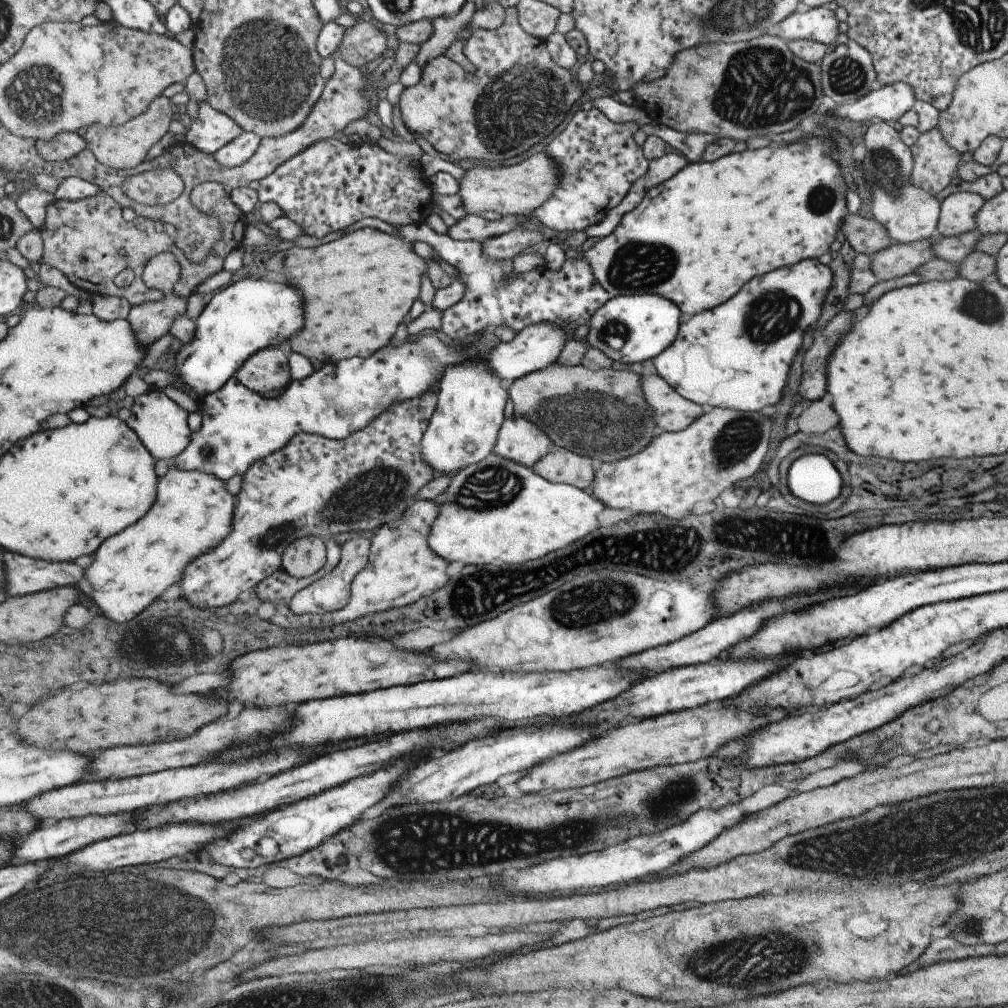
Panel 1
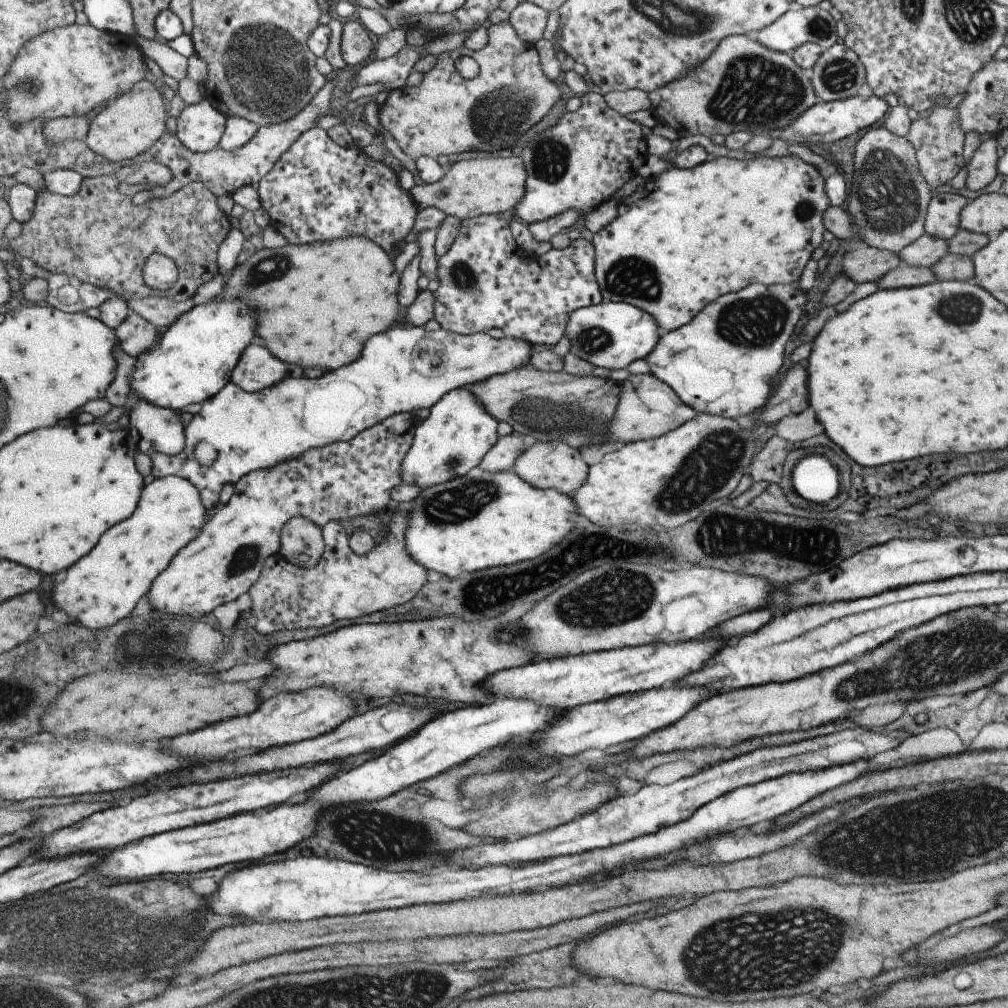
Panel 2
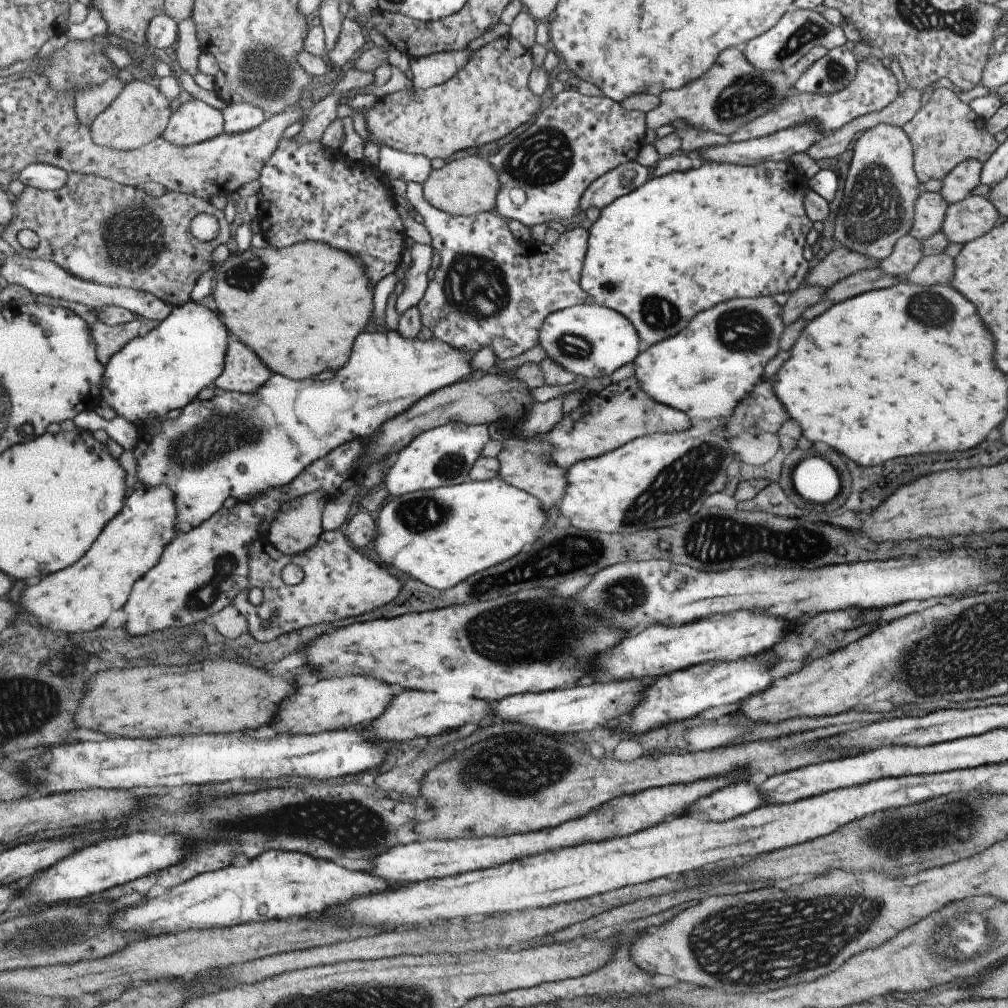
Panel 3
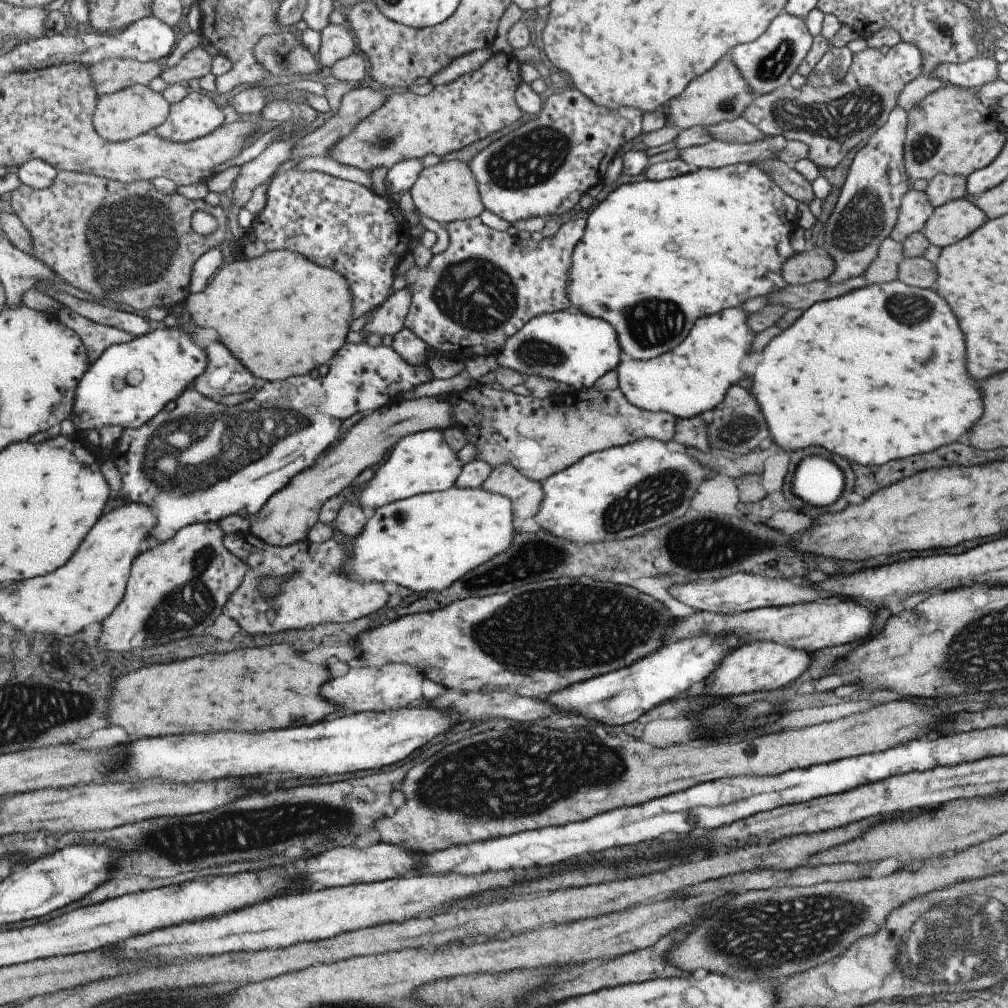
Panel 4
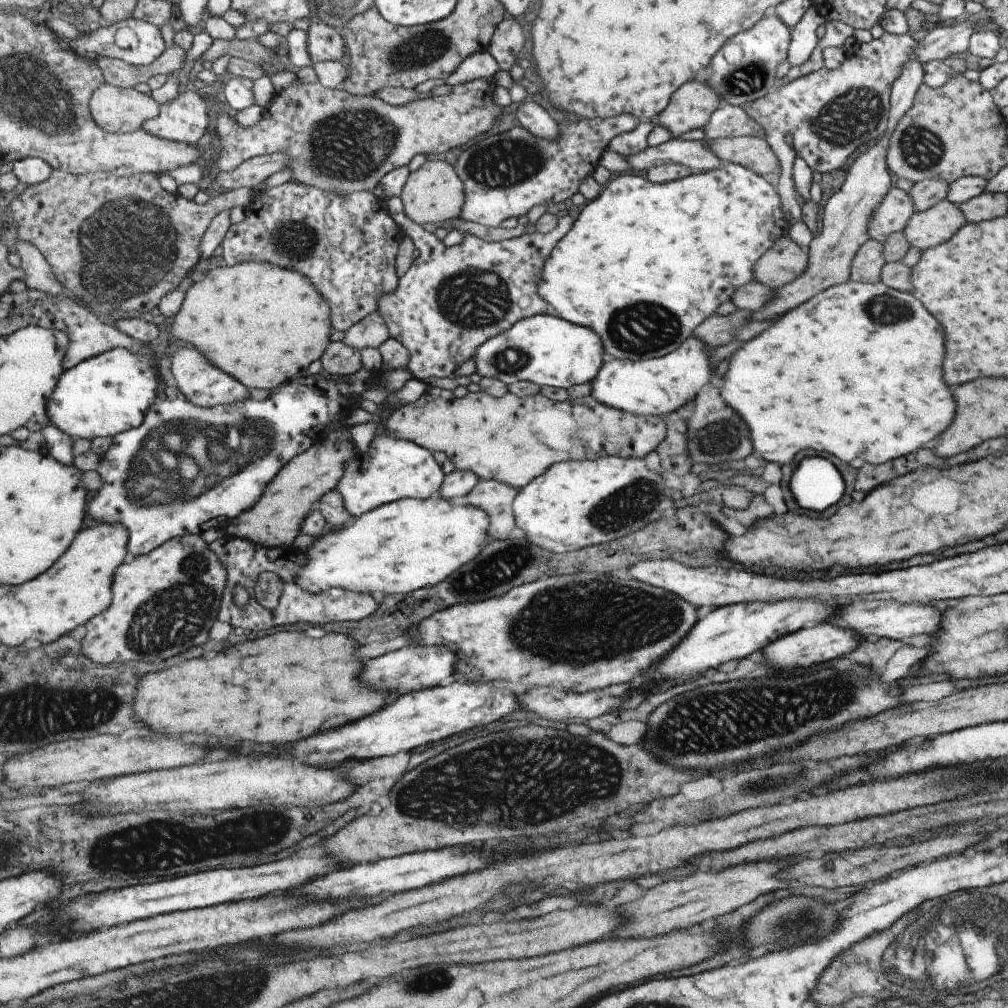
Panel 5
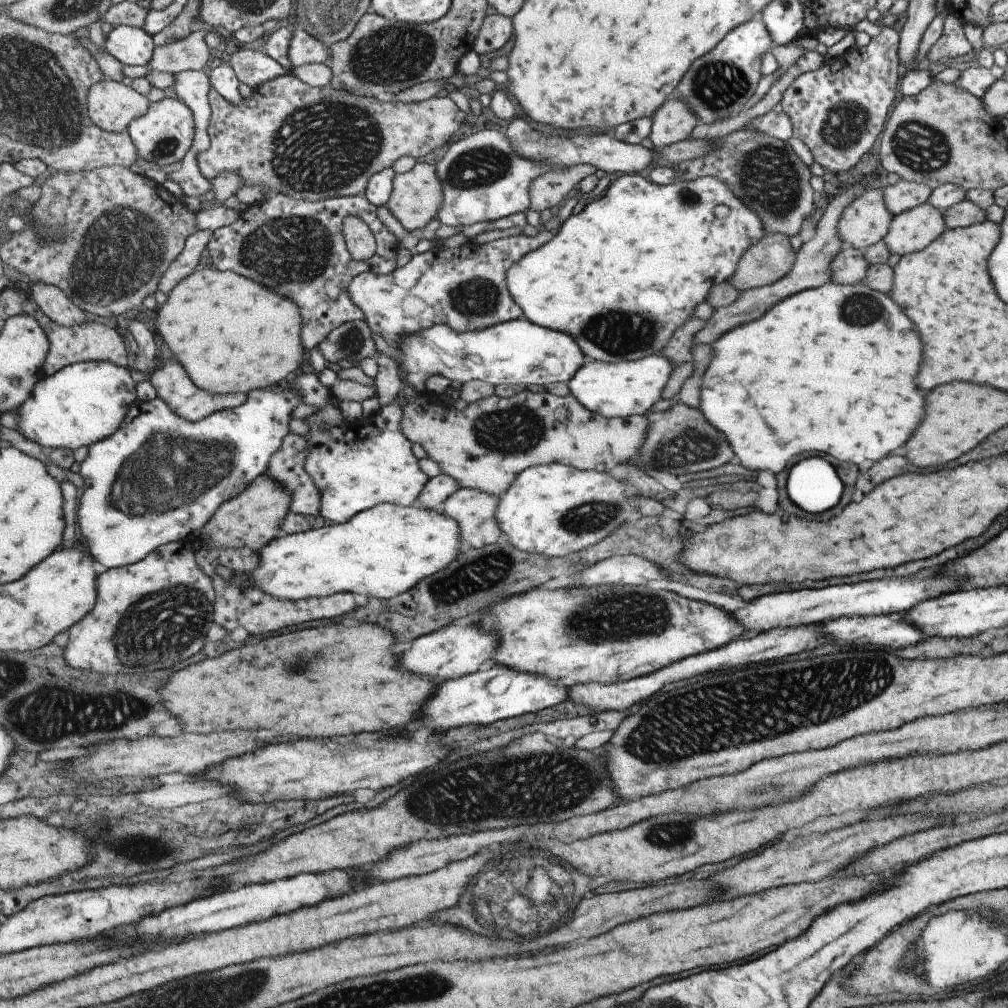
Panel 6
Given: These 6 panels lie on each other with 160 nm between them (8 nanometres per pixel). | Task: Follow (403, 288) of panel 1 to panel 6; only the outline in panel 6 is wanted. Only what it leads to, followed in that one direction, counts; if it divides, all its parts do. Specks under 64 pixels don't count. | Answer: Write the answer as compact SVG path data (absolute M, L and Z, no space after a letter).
M215 266L196 270L171 291L168 301L157 313L155 332L169 346L173 357L186 366L191 378L212 393L250 394L257 389L281 387L299 372L305 360L302 308L291 298L235 271L222 271Z

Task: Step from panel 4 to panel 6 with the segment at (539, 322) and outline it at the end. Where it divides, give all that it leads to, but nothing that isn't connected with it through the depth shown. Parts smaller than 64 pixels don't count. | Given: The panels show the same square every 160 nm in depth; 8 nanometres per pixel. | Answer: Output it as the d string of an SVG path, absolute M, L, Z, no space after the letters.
M527 318L513 319L482 331L455 332L449 325L435 325L417 335L404 335L397 346L403 352L400 364L408 376L407 392L425 391L429 376L441 374L453 382L465 384L481 379L499 385L553 384L567 382L587 362L582 348L567 333L539 326Z

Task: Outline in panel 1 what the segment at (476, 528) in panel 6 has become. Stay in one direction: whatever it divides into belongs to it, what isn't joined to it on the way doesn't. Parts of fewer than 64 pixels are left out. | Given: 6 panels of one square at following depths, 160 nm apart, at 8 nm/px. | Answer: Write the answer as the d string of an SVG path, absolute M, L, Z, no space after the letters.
M558 447L541 458L533 470L552 483L565 483L579 490L593 482L595 473L591 459Z

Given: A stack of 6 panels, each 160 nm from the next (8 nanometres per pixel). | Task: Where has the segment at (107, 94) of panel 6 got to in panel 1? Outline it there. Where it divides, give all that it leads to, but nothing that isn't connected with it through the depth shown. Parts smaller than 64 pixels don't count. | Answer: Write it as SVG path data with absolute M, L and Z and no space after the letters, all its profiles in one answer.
M161 96L154 101L149 110L142 115L131 119L124 125L105 126L101 123L95 123L88 126L84 134L85 140L88 142L88 148L91 149L95 156L108 167L117 170L133 170L139 168L144 163L149 150L170 132L171 123L177 116L177 111L171 100L165 96Z

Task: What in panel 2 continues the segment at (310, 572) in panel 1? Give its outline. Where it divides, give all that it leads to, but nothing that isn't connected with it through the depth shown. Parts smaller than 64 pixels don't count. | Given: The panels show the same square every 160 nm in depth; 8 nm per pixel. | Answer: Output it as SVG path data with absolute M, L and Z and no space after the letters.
M298 516L282 530L280 554L290 563L305 569L315 569L325 557L323 529L307 517Z

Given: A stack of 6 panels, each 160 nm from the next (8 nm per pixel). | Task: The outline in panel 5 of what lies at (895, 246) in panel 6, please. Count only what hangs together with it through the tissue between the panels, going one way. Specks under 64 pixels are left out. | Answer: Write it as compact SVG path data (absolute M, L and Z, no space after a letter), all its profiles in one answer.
M943 199L927 210L915 211L902 233L910 246L924 250L949 240L965 223L959 207Z

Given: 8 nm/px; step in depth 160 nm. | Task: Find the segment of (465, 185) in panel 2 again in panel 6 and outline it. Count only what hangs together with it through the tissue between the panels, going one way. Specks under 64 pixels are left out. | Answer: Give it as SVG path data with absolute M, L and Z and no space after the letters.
M425 162L417 163L409 172L396 174L394 191L390 203L387 205L391 212L404 224L408 231L425 228L444 206L444 182L438 173L437 167Z

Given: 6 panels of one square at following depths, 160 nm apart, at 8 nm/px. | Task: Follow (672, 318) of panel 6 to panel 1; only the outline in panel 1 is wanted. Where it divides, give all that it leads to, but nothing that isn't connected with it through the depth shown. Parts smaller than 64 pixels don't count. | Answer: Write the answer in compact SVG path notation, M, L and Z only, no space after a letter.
M807 136L805 140L795 140L783 148L767 146L767 148L759 148L759 150L743 150L743 152L727 154L715 162L688 162L671 178L647 190L641 202L631 212L625 213L621 217L619 224L609 236L600 238L599 242L588 250L567 250L564 252L564 257L587 262L593 277L598 279L611 297L637 293L658 294L674 302L682 312L681 316L684 319L707 310L707 308L713 308L713 306L725 302L727 298L731 298L731 294L735 294L749 278L765 274L767 270L775 270L779 266L795 264L799 260L817 259L835 240L835 232L840 228L843 217L848 213L845 200L848 189L841 177L841 167L831 155L833 152L837 152L833 141L829 138L819 138L819 136Z

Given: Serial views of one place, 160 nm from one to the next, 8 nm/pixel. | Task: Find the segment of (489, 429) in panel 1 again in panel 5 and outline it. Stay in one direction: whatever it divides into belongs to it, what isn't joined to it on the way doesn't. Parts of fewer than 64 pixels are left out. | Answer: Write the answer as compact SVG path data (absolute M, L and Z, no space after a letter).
M388 432L387 436L373 439L366 456L356 451L356 458L346 466L346 476L337 491L344 496L347 510L358 519L393 501L411 497L428 499L439 493L446 476L443 464L435 460L431 449L409 439L396 439Z

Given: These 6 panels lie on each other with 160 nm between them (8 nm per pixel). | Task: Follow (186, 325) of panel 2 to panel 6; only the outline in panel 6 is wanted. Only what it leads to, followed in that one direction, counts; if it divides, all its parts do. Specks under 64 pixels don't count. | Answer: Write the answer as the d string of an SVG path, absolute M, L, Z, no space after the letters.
M85 361L66 366L54 375L44 376L35 387L30 400L15 416L19 420L21 432L38 442L45 450L54 448L77 450L81 446L90 447L115 434L122 428L135 404L138 404L137 384L129 367L119 366L119 363L113 361Z

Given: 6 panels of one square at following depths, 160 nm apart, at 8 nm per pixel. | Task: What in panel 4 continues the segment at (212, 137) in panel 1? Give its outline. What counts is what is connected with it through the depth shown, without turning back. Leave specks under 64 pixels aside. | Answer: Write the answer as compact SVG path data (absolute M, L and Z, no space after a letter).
M193 91L187 95L185 100L171 106L170 117L165 124L158 126L155 133L173 142L188 143L214 133L219 127L225 125L225 120L227 120L227 116L221 110L218 102L201 92Z

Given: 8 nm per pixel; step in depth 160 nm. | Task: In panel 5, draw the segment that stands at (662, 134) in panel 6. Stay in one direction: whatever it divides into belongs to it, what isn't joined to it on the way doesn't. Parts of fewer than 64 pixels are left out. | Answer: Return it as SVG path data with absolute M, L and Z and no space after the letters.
M705 81L684 82L671 94L667 106L649 122L659 124L676 139L683 132L702 129L709 120L710 114L722 106L720 94Z

